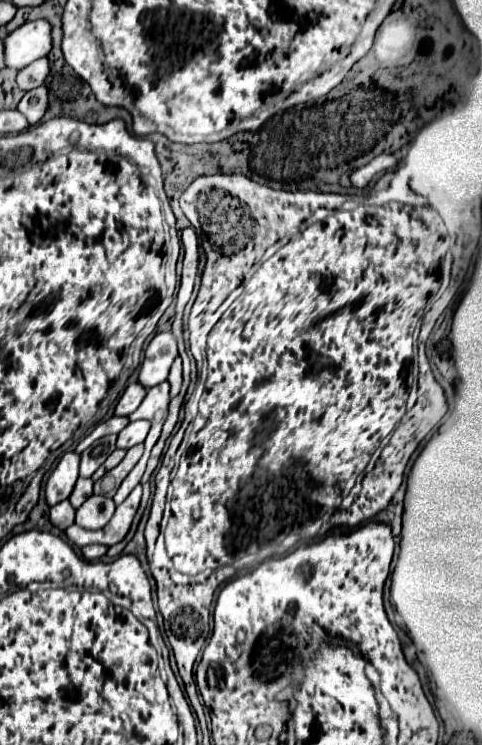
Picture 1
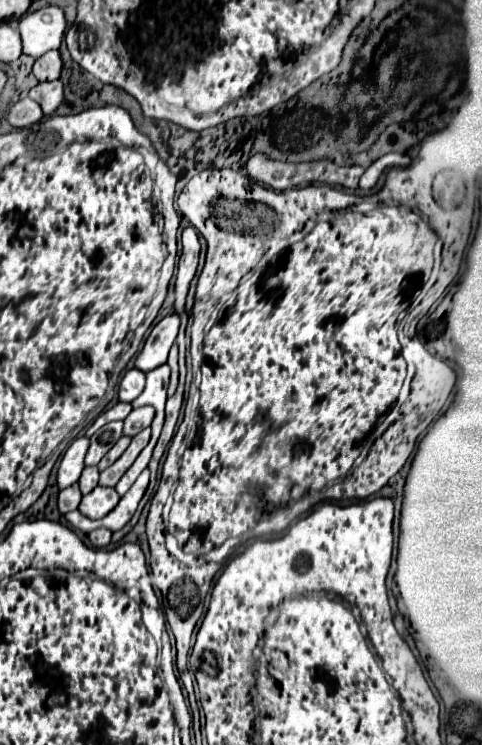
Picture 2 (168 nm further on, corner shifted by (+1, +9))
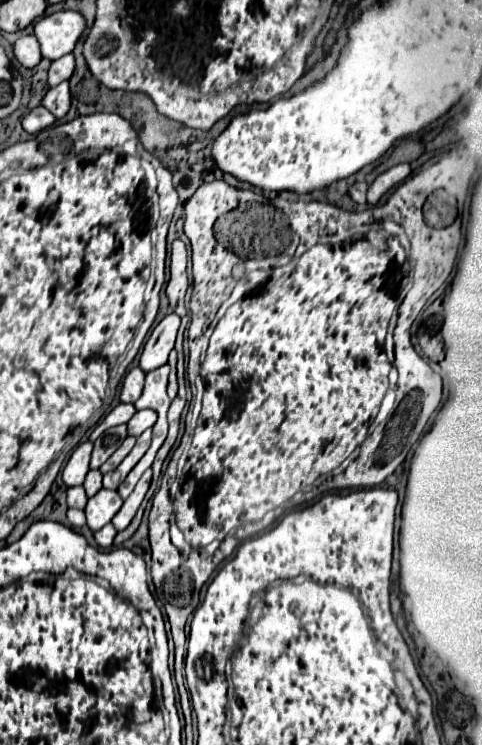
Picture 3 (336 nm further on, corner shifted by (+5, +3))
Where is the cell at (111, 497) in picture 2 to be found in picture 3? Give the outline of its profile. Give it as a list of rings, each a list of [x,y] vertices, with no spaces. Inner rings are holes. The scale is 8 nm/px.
[[[100,489],[94,497],[88,499],[86,503],[86,519],[88,519],[88,527],[92,531],[102,529],[106,523],[112,521],[112,517],[120,511],[122,507],[122,497],[118,495],[118,491],[110,491],[110,489]]]

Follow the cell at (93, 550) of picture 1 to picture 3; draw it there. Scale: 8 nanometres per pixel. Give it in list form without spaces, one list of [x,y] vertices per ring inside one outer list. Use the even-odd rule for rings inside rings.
[[[108,523],[106,527],[102,527],[100,531],[96,531],[94,533],[94,539],[96,539],[96,543],[100,545],[100,547],[110,547],[112,545],[112,541],[114,541],[114,535],[116,535],[116,529]]]

